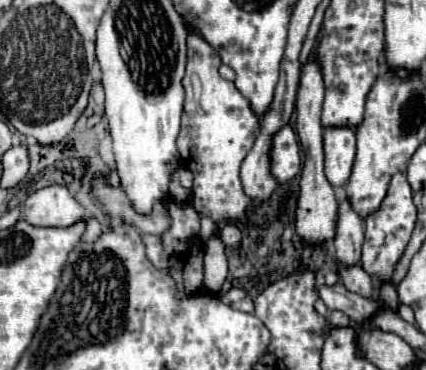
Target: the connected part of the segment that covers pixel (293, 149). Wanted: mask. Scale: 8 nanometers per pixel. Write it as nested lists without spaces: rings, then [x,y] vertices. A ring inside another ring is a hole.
[[[285,126],[273,138],[273,176],[285,184],[299,172],[299,166],[301,150],[297,134],[291,130],[291,126]]]

